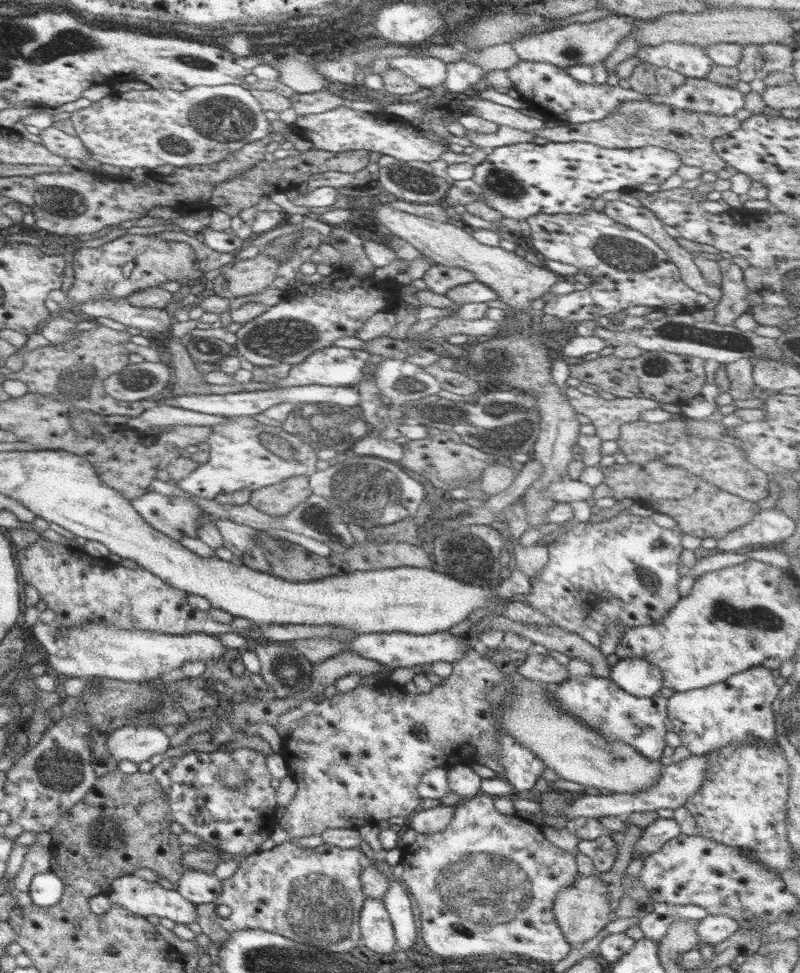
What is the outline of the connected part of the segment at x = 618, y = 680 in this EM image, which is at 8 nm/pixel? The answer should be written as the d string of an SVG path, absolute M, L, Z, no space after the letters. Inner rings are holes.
M621 658L610 667L608 679L621 690L637 697L659 694L662 676L658 667L641 658Z

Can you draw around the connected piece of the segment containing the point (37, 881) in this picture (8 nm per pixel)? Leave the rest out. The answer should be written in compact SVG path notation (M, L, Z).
M51 870L35 874L31 878L28 895L32 904L37 907L50 907L59 902L64 894L61 879Z

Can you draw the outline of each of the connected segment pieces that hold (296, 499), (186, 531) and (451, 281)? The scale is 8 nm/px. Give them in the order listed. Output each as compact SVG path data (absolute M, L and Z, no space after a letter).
M293 476L250 492L248 503L267 516L286 516L311 494L308 477Z
M155 491L145 492L131 499L130 505L149 527L176 541L180 541L183 537L197 538L199 519L206 514L189 498L162 495Z
M434 265L423 274L421 280L427 285L428 292L445 295L451 288L474 282L474 275L457 268Z

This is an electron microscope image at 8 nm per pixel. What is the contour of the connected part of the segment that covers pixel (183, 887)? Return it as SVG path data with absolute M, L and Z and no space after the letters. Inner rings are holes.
M185 871L177 880L176 891L195 904L210 904L221 890L221 881L213 874L200 871Z

